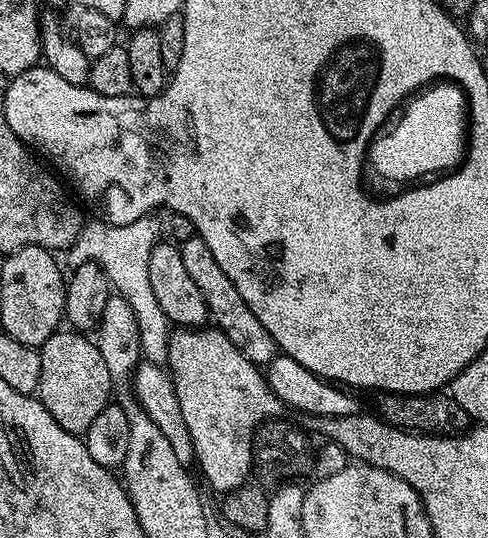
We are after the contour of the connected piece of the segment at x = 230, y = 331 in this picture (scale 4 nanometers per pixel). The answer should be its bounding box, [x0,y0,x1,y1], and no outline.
[180,234,280,366]

